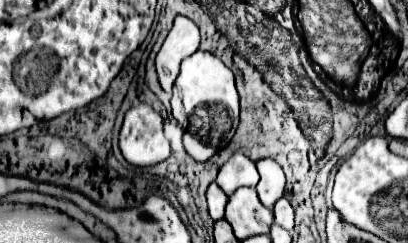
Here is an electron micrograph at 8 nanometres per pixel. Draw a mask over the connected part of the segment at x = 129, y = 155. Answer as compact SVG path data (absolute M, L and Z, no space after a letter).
M149 104L127 110L119 136L123 158L133 166L153 166L171 156L171 144L163 134L163 118Z

